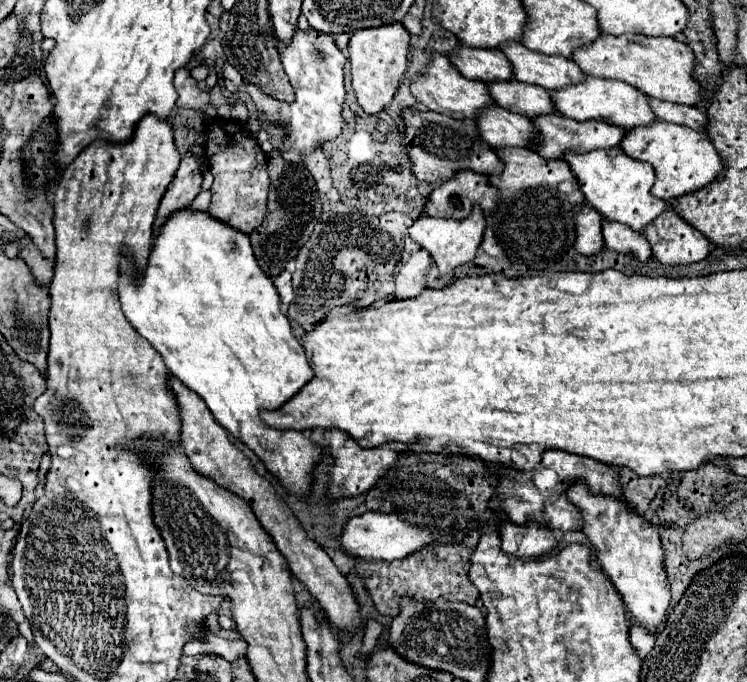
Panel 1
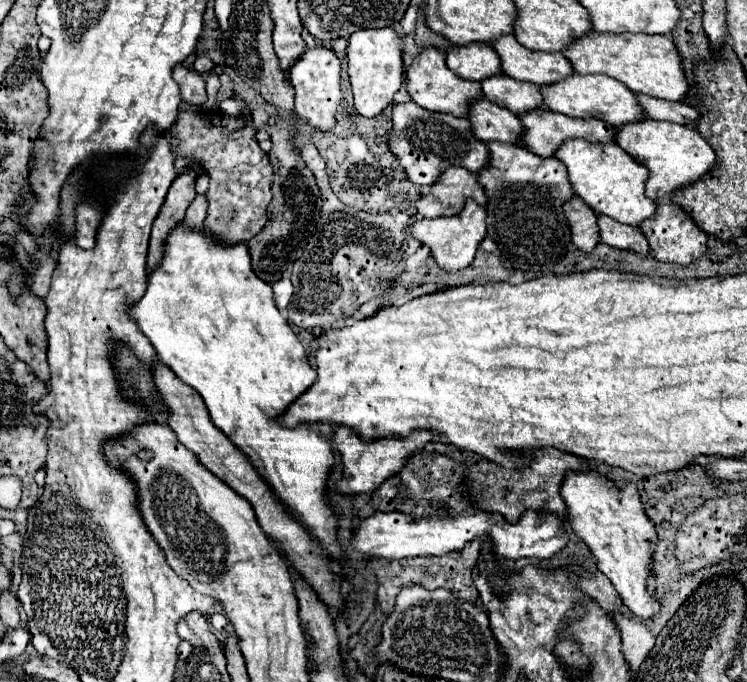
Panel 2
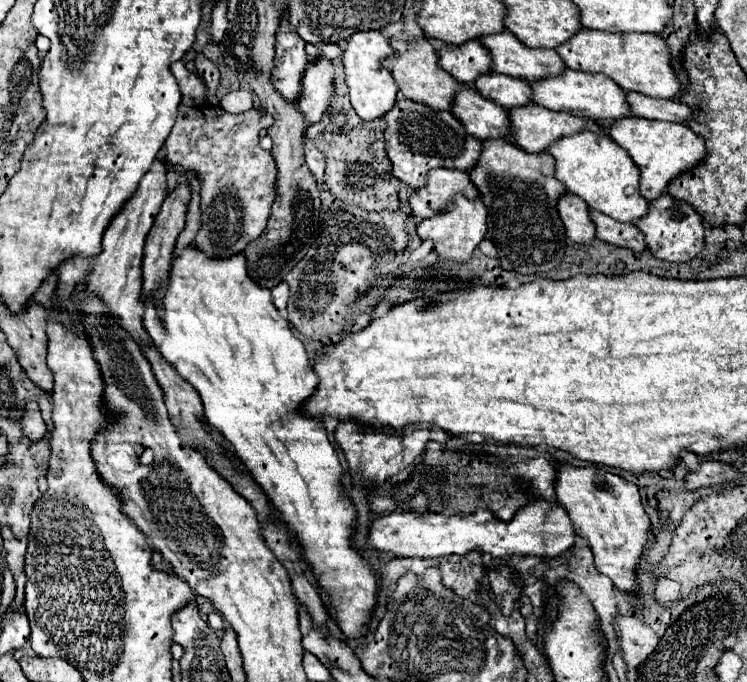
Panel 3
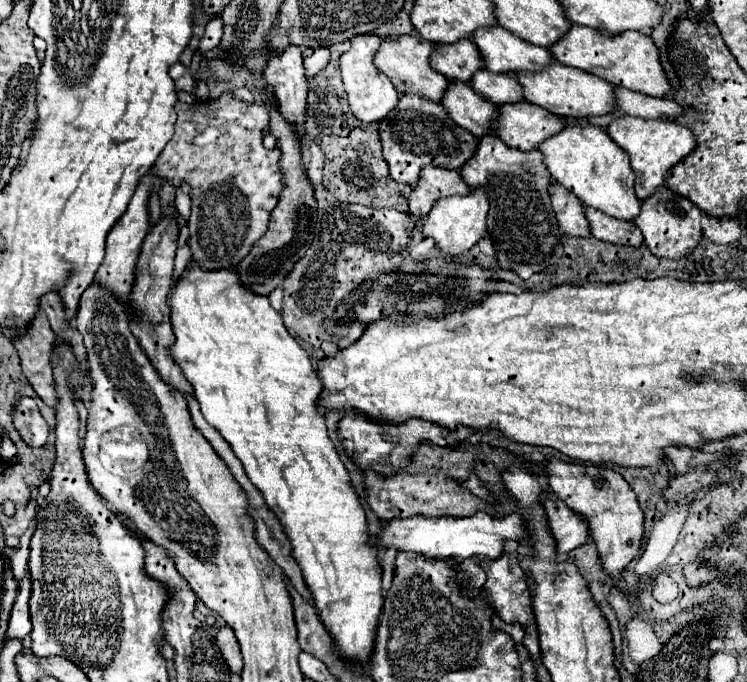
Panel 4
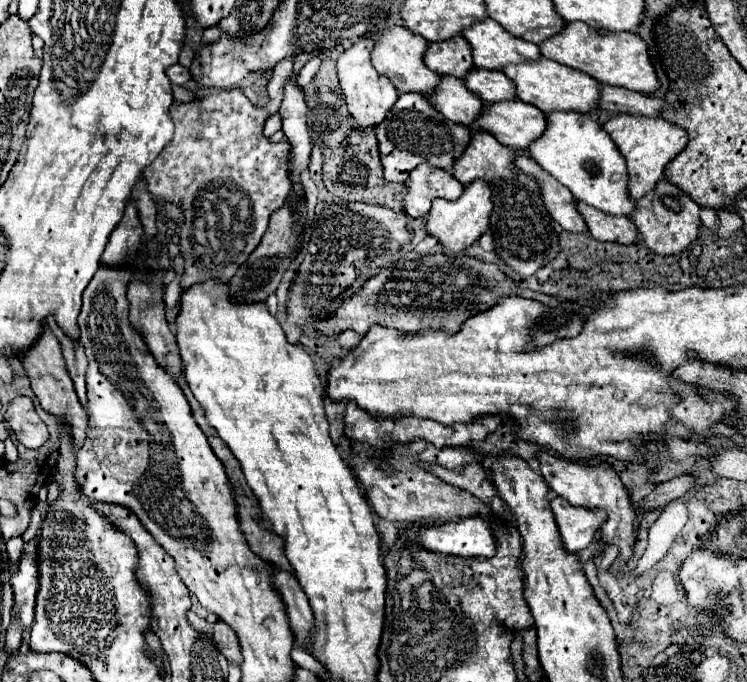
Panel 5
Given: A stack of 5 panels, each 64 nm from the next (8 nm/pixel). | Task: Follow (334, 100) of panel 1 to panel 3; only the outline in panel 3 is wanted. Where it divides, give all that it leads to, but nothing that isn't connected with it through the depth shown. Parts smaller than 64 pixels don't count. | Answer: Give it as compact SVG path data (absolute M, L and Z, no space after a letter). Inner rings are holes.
M318 58L306 64L302 76L302 92L298 96L298 110L306 122L322 122L334 98L334 62Z

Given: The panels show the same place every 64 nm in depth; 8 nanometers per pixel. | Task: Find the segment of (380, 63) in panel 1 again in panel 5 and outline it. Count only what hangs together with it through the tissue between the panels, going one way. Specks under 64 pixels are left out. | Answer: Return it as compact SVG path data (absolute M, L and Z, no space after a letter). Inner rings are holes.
M360 38L358 42L352 44L350 50L344 50L338 58L338 80L340 80L340 86L342 86L342 92L344 92L344 98L346 98L346 104L348 104L348 110L350 114L354 116L356 124L358 126L376 126L380 124L388 110L394 106L394 102L398 100L398 92L396 88L392 86L392 82L384 76L380 76L372 62L370 62L370 54L374 50L374 40L372 38Z

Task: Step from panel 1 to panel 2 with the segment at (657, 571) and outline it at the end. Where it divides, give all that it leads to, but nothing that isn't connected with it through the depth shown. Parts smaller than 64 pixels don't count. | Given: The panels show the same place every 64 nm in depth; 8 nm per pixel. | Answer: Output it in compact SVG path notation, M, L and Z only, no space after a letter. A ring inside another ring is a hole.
M568 472L560 494L568 506L572 530L590 546L594 558L598 560L598 570L614 584L622 602L638 618L654 618L660 612L662 602L656 596L656 590L650 590L648 580L654 578L652 564L658 534L640 508L636 484L618 488L612 480L600 476L598 472Z

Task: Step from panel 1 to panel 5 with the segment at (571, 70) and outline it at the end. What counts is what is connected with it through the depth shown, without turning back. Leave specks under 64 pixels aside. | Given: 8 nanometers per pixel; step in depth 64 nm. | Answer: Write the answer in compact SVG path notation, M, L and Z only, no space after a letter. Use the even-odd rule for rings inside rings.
M492 18L466 28L462 36L472 44L474 64L480 68L502 70L506 64L524 64L542 58L542 52L536 44L518 40Z

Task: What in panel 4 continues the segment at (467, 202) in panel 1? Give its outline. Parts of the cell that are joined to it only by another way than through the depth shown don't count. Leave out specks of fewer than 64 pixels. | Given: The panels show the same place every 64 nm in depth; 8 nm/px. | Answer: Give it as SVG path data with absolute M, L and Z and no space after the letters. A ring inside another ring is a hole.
M424 168L424 172L420 172L418 184L412 188L412 194L408 198L410 214L424 218L440 198L454 194L466 196L468 192L472 192L472 188L462 180L458 170Z

